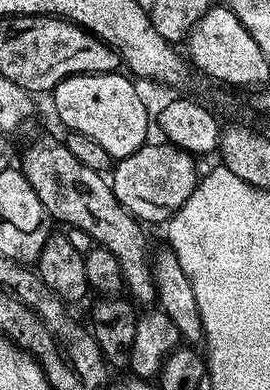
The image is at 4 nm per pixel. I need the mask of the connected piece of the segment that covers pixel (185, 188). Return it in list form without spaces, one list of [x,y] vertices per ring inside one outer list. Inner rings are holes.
[[[147,142],[140,146],[130,156],[119,159],[110,174],[115,198],[133,218],[147,225],[165,223],[183,209],[200,179],[193,155],[172,143],[161,143]]]

